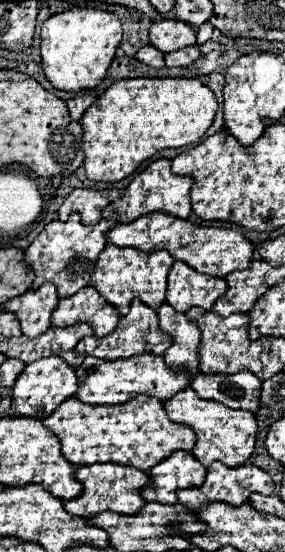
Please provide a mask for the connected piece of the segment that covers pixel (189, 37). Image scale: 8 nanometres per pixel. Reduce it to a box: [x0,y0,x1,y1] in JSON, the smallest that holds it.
[149,19,195,53]

